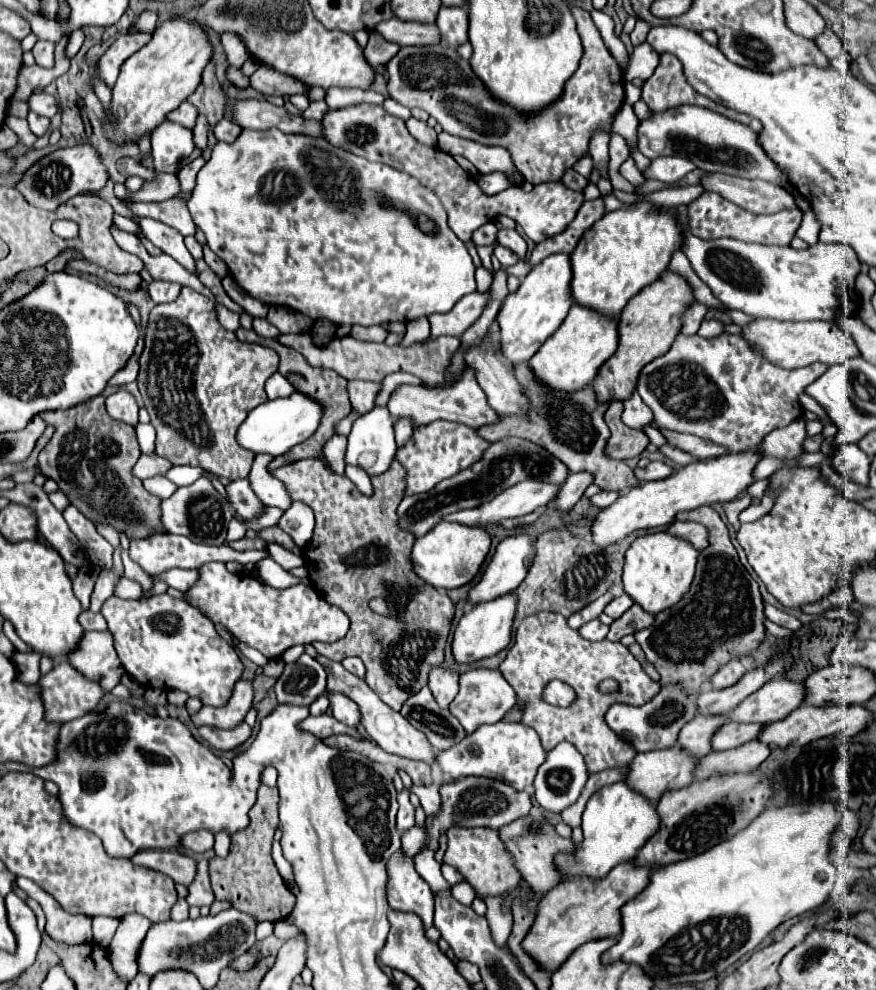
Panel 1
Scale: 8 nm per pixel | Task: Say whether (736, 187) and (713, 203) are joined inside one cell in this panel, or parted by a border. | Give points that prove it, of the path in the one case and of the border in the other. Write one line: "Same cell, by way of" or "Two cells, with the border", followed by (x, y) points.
Two cells, with the border (706, 191), (716, 192), (724, 199), (738, 205), (738, 207), (755, 214), (772, 214), (781, 210), (797, 208)

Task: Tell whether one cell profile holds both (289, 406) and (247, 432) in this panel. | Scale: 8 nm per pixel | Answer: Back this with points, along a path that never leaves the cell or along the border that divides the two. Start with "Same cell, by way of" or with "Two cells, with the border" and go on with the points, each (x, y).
Same cell, by way of (268, 426)

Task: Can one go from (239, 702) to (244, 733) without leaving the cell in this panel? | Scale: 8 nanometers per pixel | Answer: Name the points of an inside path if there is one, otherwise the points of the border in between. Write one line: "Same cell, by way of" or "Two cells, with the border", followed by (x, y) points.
Two cells, with the border (198, 728), (208, 726), (216, 729), (230, 730), (235, 729), (236, 727), (238, 727), (238, 725), (240, 725), (240, 723), (244, 722)

